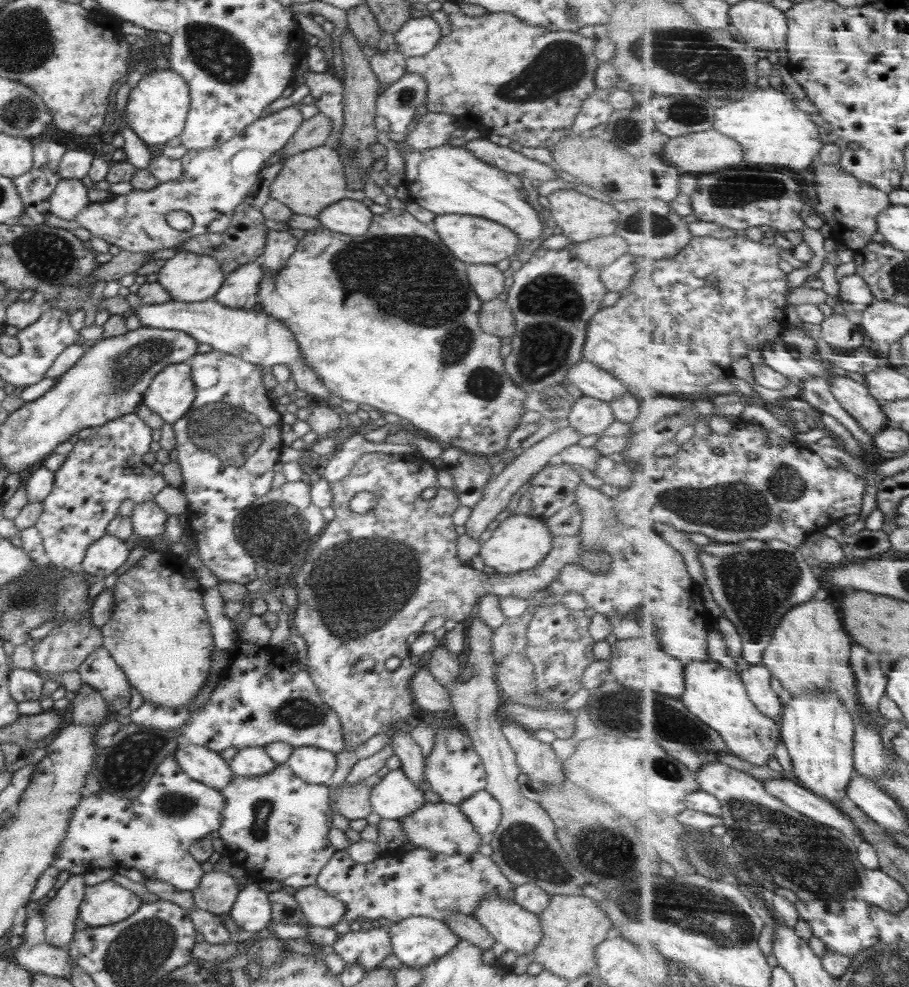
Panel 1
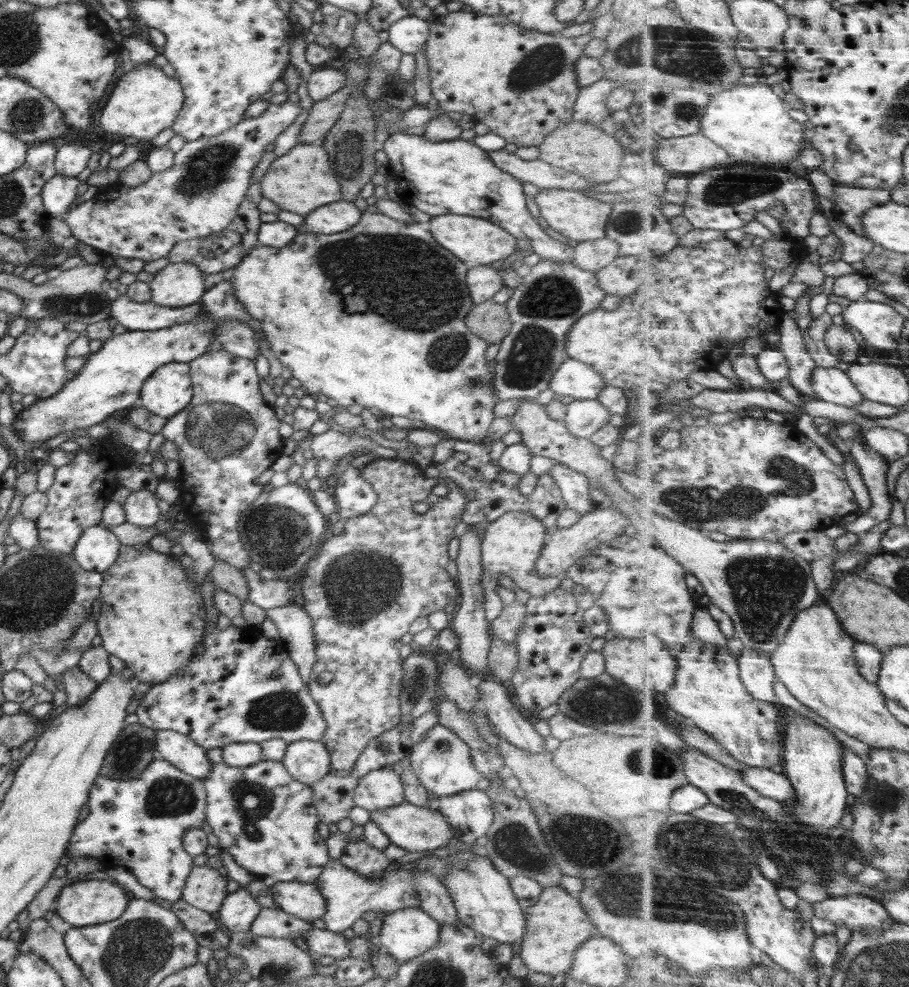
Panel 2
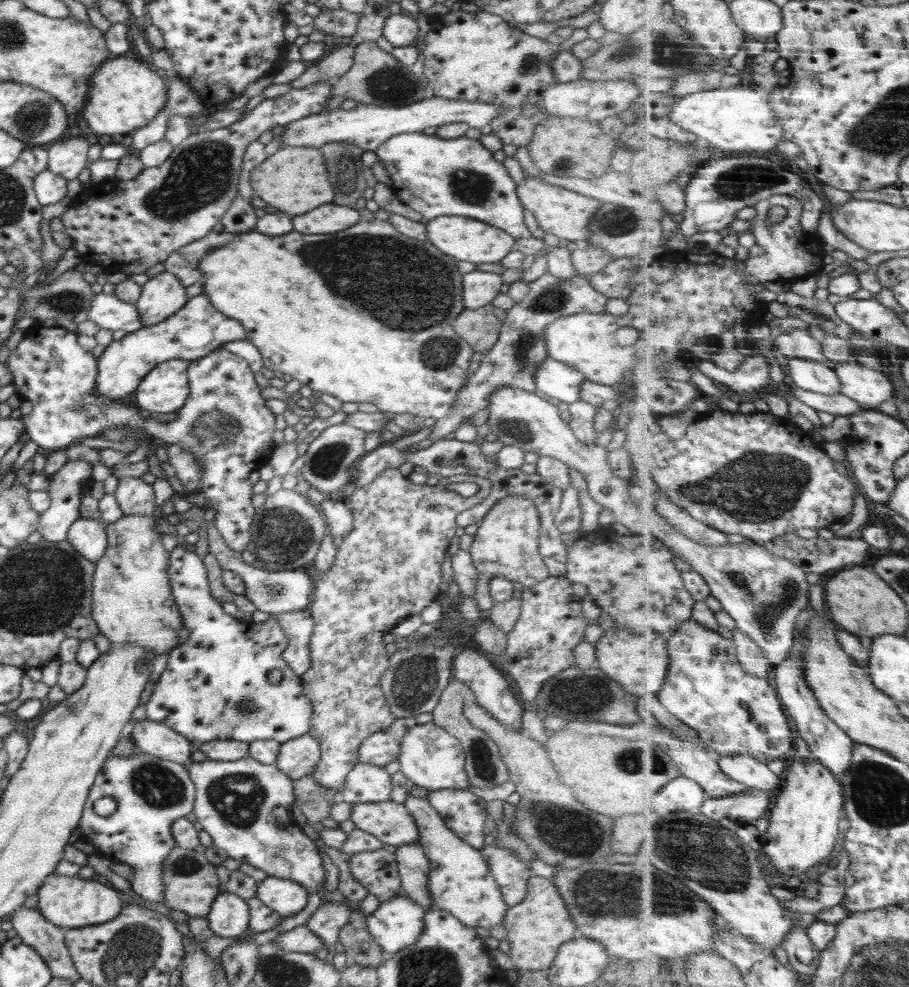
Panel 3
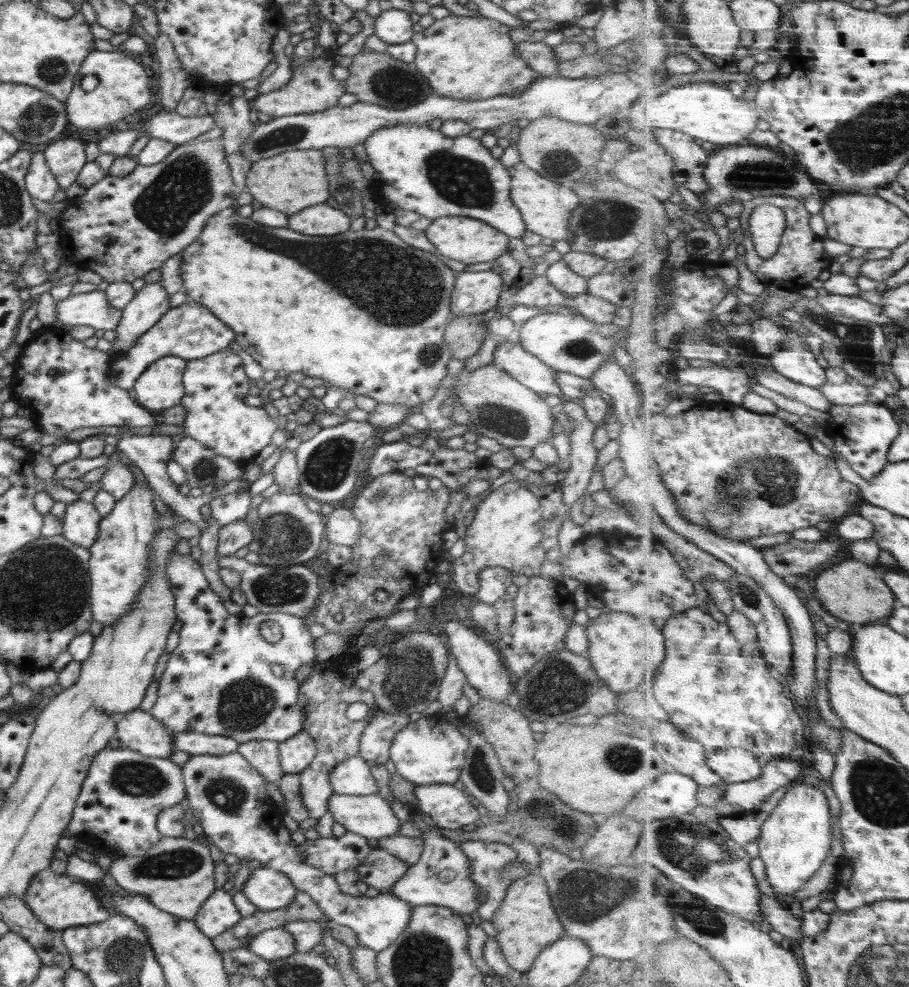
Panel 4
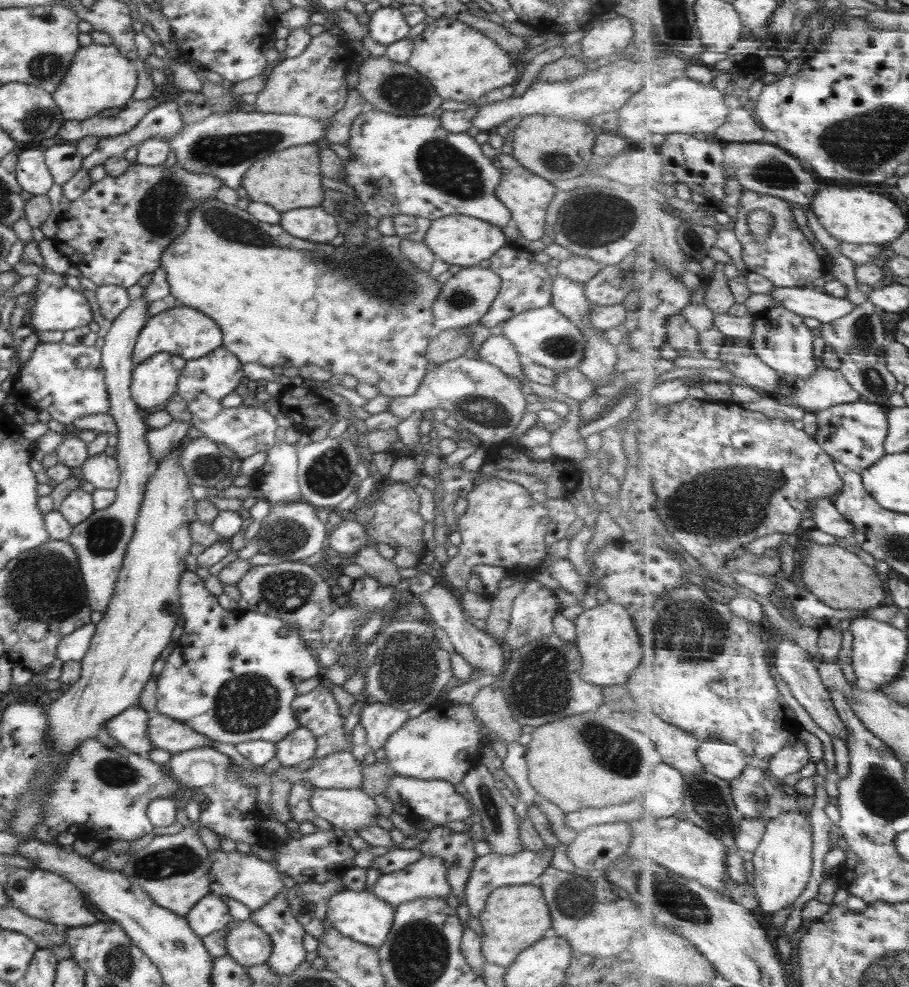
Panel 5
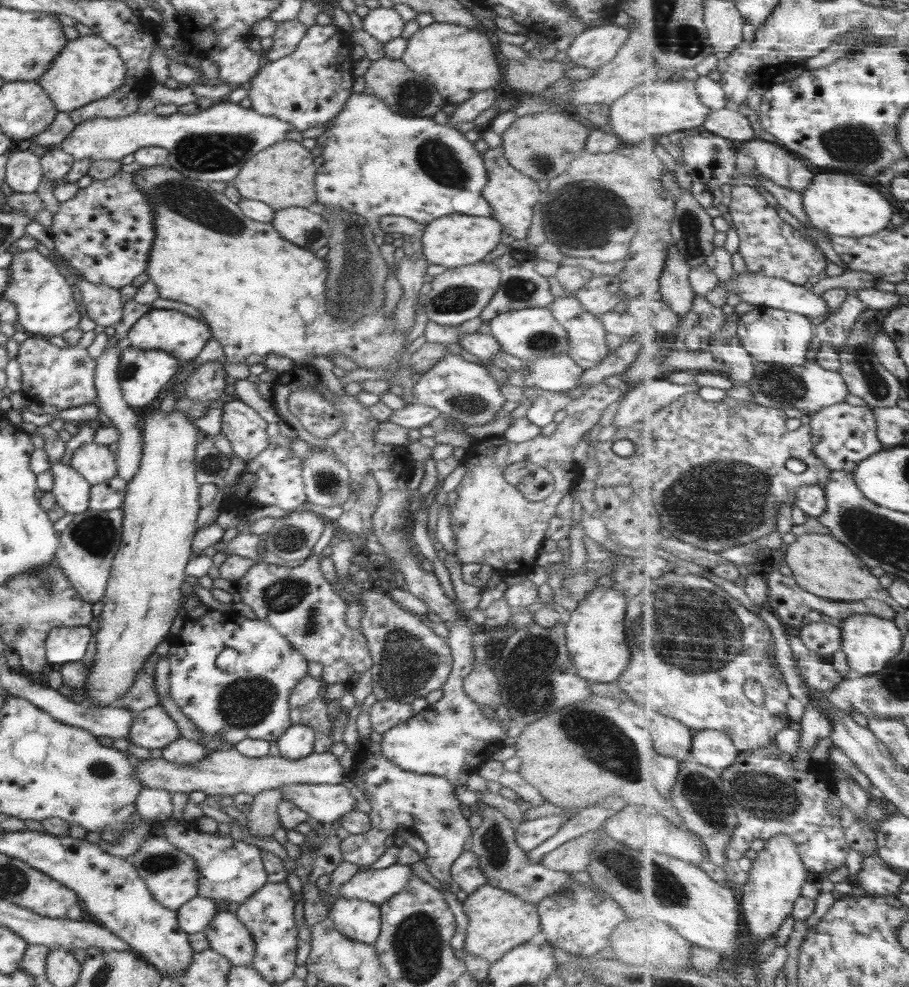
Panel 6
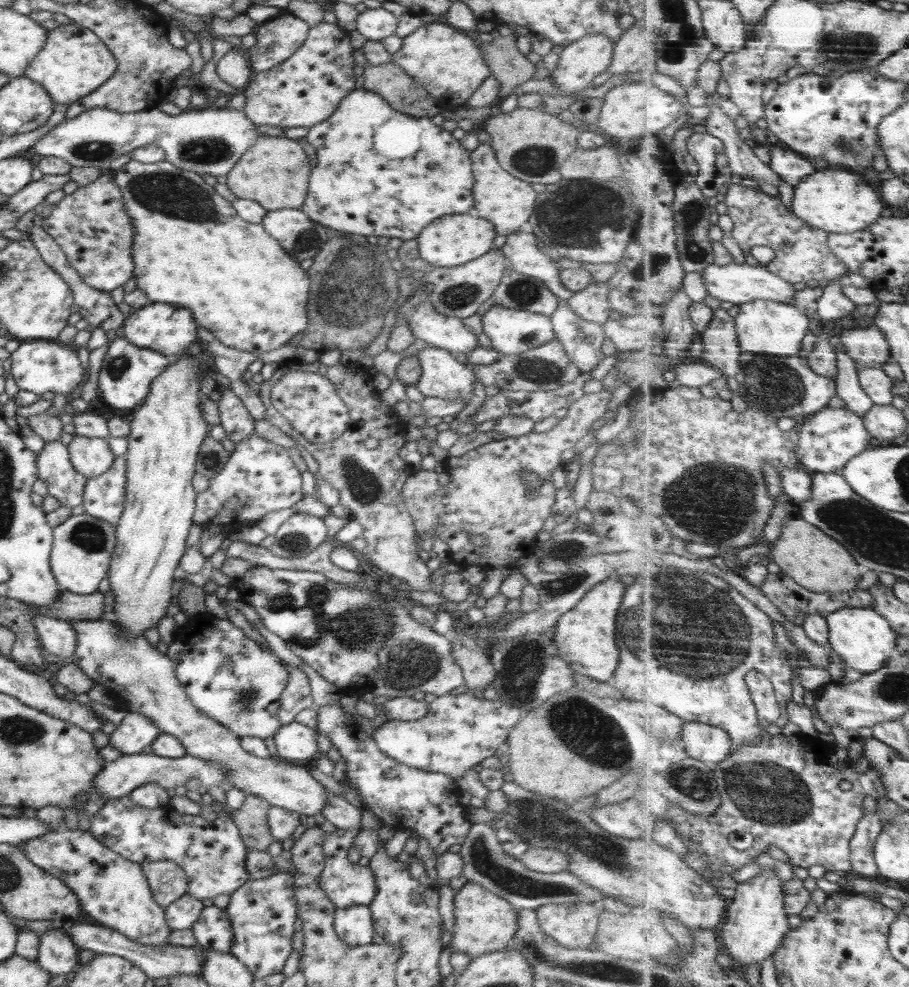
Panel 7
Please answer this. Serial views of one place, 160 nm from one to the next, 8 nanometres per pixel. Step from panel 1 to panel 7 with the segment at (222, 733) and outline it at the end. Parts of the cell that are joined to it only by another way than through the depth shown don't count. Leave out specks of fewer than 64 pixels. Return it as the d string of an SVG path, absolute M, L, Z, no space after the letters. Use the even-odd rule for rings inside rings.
M200 614L192 615L187 620L187 624L183 626L177 632L176 638L169 645L167 651L167 657L174 663L175 673L178 677L178 680L181 682L182 688L184 688L184 693L188 696L192 705L196 706L197 710L204 713L208 718L223 724L229 731L232 731L234 734L237 734L239 737L256 737L256 738L270 738L274 736L274 733L282 726L278 720L278 710L280 710L280 696L286 688L289 673L284 669L280 659L274 655L274 651L264 650L259 643L250 640L246 637L243 630L236 628L236 624L232 624L230 620L220 620L211 614Z

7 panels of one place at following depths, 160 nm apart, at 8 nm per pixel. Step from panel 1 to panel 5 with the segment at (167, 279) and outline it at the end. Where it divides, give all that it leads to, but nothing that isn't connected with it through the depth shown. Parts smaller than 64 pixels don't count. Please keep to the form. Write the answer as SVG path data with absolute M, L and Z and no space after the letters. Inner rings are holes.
M143 295L129 302L129 305L113 320L110 330L104 337L102 350L102 366L104 369L104 382L108 391L109 411L117 426L118 444L114 457L120 471L119 484L113 503L102 510L94 512L72 527L72 534L67 538L67 543L73 546L78 553L78 565L84 576L86 592L88 592L89 608L104 614L112 600L118 574L126 556L126 547L131 541L135 522L140 510L141 500L144 498L145 484L154 469L153 458L148 441L145 439L149 426L144 423L138 413L139 406L131 397L131 376L133 368L132 354L140 329L150 318L146 309L150 300Z

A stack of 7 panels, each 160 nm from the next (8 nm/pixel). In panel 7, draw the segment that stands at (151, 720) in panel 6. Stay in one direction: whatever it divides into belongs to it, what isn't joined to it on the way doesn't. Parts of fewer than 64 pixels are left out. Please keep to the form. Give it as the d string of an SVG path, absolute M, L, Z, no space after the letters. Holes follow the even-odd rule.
M128 713L110 734L109 744L124 755L142 753L146 746L162 733L156 725L143 714Z

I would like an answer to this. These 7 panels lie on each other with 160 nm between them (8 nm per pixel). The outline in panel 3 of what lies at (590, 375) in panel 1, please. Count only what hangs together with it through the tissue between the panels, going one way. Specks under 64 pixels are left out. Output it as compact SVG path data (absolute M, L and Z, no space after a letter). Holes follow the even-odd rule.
M548 358L537 366L533 379L536 388L556 402L573 403L579 399L580 385L587 378L578 369Z

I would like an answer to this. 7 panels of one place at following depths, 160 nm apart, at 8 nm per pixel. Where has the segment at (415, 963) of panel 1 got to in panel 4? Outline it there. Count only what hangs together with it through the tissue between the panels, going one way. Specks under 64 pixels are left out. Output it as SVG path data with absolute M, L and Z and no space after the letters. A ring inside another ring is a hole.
M238 752L227 755L191 755L189 760L181 766L182 778L185 784L185 796L188 806L193 810L193 816L199 821L204 831L204 836L210 838L224 854L234 854L243 862L258 860L261 865L272 868L276 872L285 874L298 891L305 892L312 900L319 904L325 916L336 924L351 928L356 934L362 947L368 947L379 953L387 949L396 937L406 928L412 916L412 904L400 900L390 892L380 892L376 897L350 896L339 890L334 875L326 874L319 868L303 861L297 853L300 846L291 838L291 832L281 820L282 813L268 795L264 784L265 778Z

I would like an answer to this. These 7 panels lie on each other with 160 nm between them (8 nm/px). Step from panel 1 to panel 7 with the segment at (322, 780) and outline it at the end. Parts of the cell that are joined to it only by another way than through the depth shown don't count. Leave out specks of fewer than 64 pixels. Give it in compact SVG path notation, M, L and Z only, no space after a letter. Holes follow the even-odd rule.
M299 722L282 725L274 733L276 757L287 762L301 764L311 762L319 756L316 743L317 730Z

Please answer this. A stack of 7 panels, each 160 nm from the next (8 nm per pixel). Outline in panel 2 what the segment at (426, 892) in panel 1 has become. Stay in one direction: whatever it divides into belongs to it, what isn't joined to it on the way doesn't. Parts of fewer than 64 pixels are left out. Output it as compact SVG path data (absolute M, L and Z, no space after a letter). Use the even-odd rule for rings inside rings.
M451 855L446 858L426 857L402 865L394 862L381 878L367 878L344 866L340 859L330 859L316 883L321 895L327 900L327 909L321 918L325 922L325 929L330 932L344 932L346 928L353 926L356 919L362 919L362 914L368 910L388 914L406 907L419 908L420 901L413 888L412 875L416 871L428 871L443 882L446 870L451 867L450 861Z

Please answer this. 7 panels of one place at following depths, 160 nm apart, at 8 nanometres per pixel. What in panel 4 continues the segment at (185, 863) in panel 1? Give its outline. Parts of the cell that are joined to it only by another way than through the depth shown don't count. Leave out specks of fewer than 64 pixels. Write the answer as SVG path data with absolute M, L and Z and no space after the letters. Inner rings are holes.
M106 747L97 752L90 763L66 830L78 842L86 842L90 846L107 850L116 856L140 856L162 840L163 836L156 828L160 811L178 805L185 797L181 766L170 758L142 756L139 752L124 747L118 749Z

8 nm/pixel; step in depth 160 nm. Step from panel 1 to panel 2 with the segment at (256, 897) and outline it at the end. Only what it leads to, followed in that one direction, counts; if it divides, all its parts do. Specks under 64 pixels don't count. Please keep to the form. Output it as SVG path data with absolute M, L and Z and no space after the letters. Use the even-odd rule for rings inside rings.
M244 888L229 893L222 901L220 922L230 933L245 933L250 930L252 922L261 911L262 905Z

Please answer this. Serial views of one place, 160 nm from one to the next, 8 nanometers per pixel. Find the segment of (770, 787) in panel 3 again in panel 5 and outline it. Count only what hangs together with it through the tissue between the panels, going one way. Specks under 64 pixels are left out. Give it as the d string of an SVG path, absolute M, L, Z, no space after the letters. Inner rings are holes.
M719 738L702 743L699 759L705 764L706 771L731 781L746 770L750 755L738 743Z

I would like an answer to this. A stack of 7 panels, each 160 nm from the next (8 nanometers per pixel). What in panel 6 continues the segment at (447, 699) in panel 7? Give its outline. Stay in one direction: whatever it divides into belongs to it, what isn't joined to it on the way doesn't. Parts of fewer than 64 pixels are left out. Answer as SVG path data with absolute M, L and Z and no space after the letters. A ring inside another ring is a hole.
M465 619L450 626L447 645L453 656L452 672L444 683L441 700L433 706L414 714L407 722L389 728L382 733L378 747L380 752L396 766L416 774L429 774L446 778L456 787L466 784L477 767L492 759L493 753L506 744L507 734L498 717L487 718L482 709L474 704L463 690L463 680L472 670L475 656L471 634Z

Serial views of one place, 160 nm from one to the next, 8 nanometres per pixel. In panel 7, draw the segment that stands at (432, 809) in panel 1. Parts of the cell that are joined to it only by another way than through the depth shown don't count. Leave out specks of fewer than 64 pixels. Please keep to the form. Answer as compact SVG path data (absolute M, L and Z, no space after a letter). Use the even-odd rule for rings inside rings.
M108 620L69 622L69 624L78 634L76 650L69 662L79 666L86 673L86 676L93 680L94 684L102 684L106 687L115 709L147 716L162 733L175 736L184 745L186 755L209 760L209 762L217 762L225 770L227 781L234 789L242 790L246 795L259 796L269 802L271 806L287 808L310 816L321 813L328 792L324 785L314 779L301 764L287 762L272 756L260 758L251 752L246 752L241 747L241 737L229 731L223 724L208 718L200 710L197 710L196 706L192 705L176 676L174 663L166 654L160 653L145 637L128 638L128 636L122 636L118 630L118 625Z

